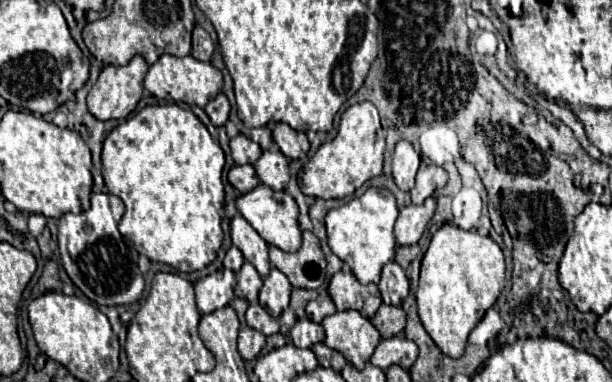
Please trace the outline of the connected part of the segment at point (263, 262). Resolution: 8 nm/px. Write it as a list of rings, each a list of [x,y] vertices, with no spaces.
[[[237,214],[231,220],[231,238],[233,238],[233,244],[243,252],[243,258],[257,268],[261,278],[265,278],[271,268],[269,254],[267,254],[269,246],[241,214]]]

